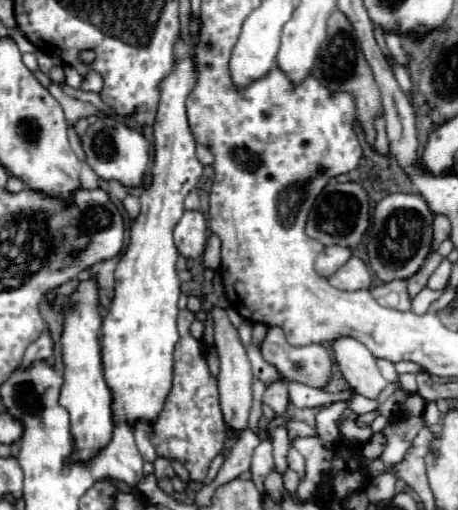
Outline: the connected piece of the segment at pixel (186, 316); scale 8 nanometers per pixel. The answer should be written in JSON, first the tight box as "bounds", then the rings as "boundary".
{"bounds":[151,311,223,481],"boundary":[[[179,311],[177,327],[181,339],[173,353],[173,387],[159,419],[155,421],[151,441],[159,457],[181,461],[189,471],[191,481],[203,481],[209,463],[223,451],[223,413],[219,409],[217,381],[209,373],[201,343],[189,335],[189,325],[193,321],[195,315],[191,311]]]}

